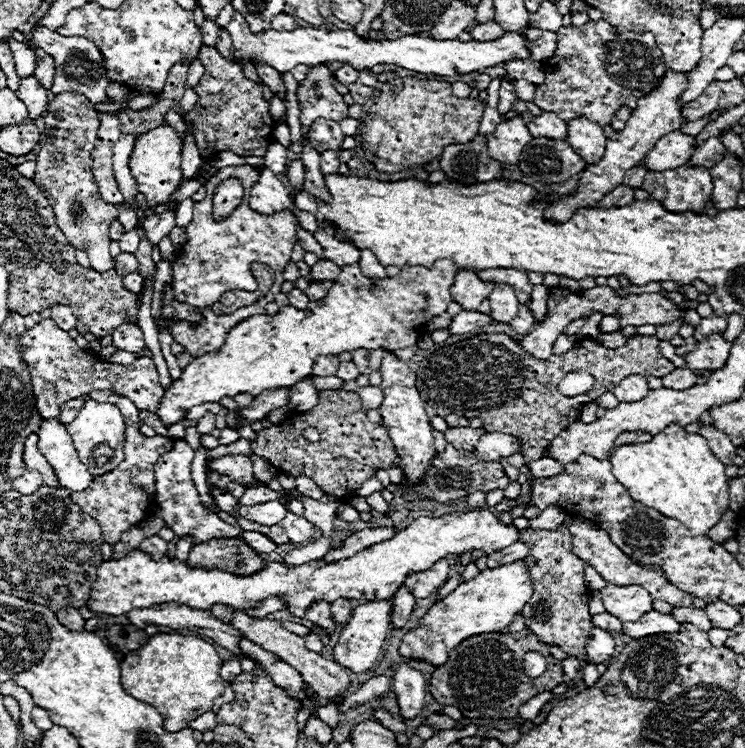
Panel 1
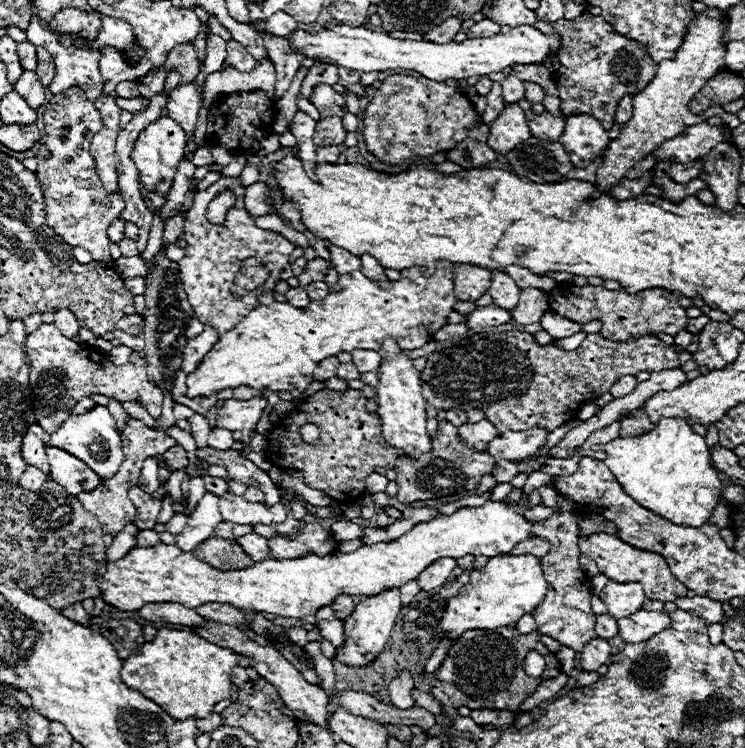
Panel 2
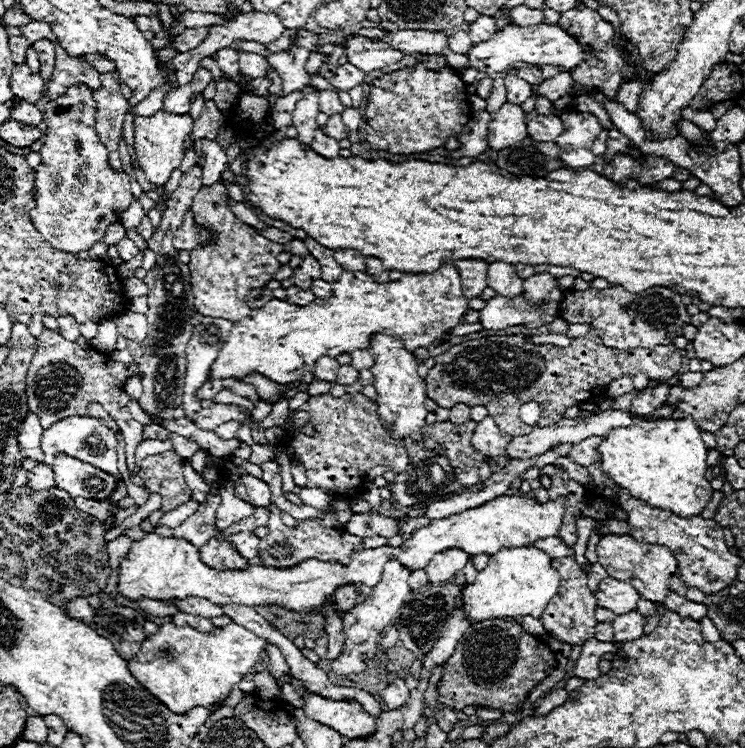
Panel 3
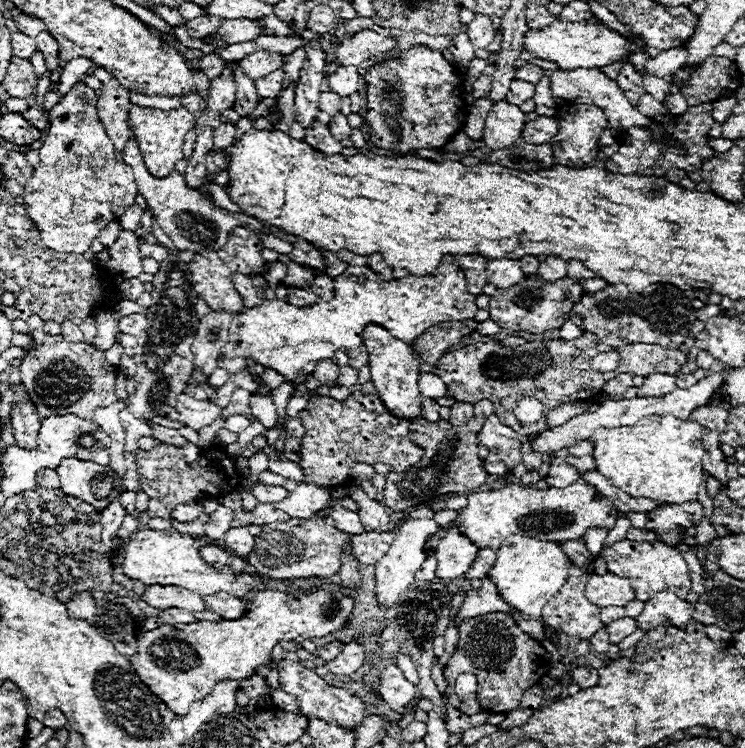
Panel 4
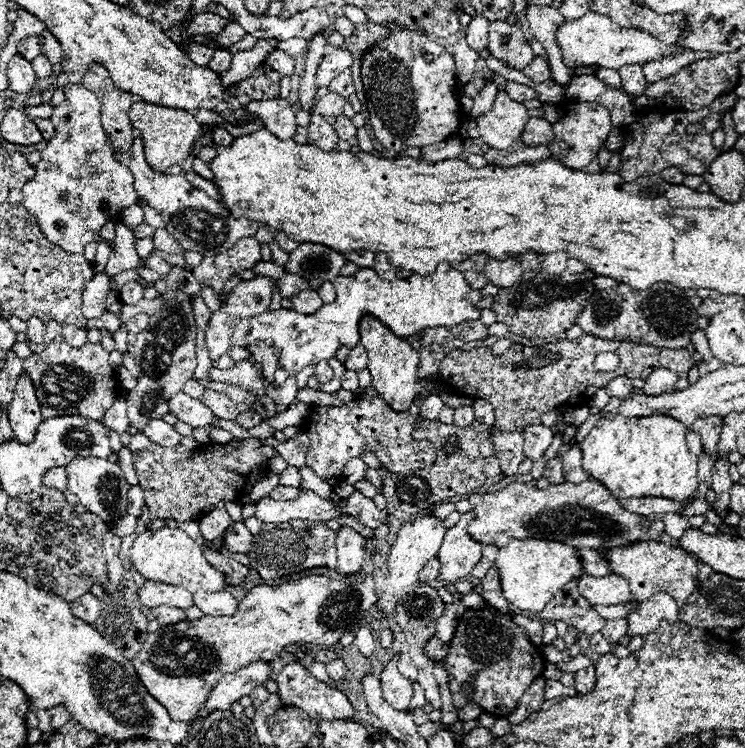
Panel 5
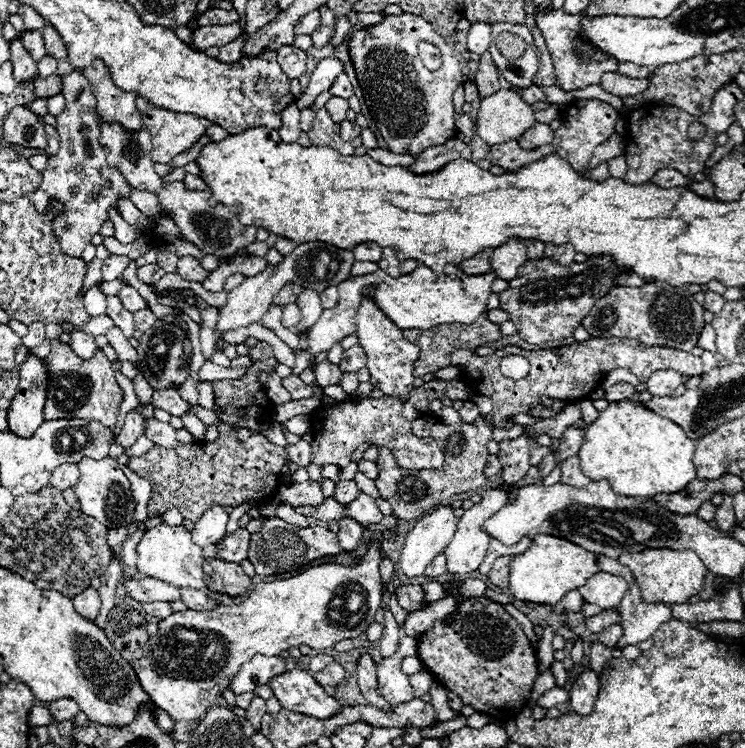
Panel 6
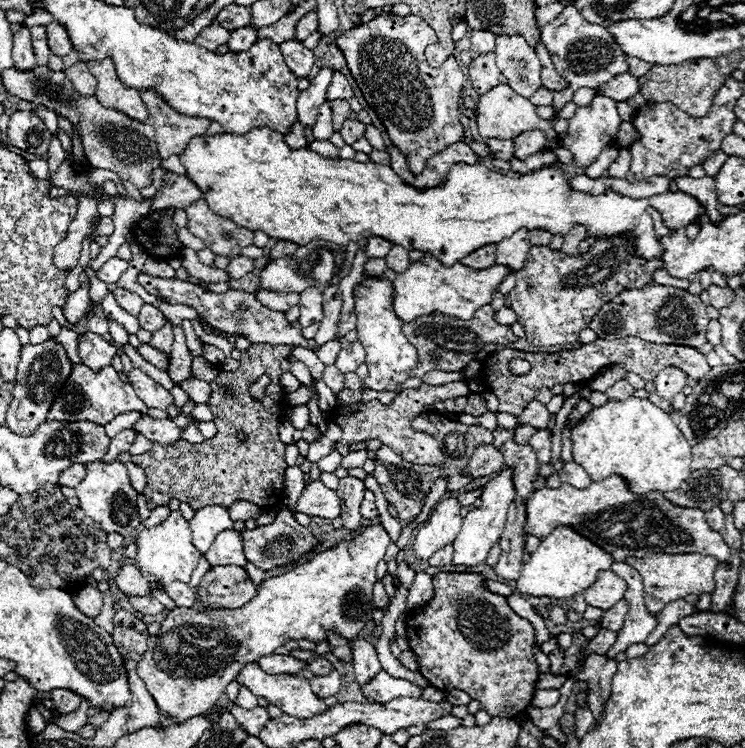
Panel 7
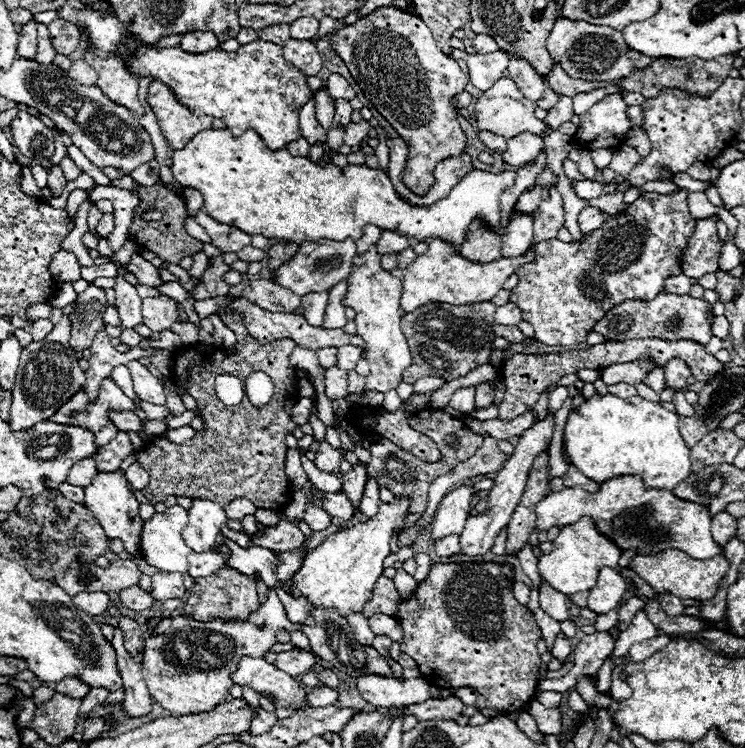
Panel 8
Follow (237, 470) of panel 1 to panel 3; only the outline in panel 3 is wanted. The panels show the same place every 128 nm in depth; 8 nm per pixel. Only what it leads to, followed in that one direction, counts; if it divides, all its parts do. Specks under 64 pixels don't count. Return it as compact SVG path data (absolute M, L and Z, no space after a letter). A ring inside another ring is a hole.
M172 434L172 444L174 444L174 450L180 454L180 458L184 458L184 460L190 460L198 450L200 450L200 446L196 444L196 442L192 442L192 440L188 440L188 438L184 438L184 436L180 436L180 434ZM268 504L270 510L270 518L268 518L268 534L260 540L260 560L264 566L276 566L276 568L290 568L298 562L304 562L308 558L318 558L318 560L348 560L348 556L352 552L362 550L360 548L360 540L358 536L350 536L344 530L338 528L326 528L322 526L320 520L302 520L300 526L296 528L288 528L280 522L278 516L278 508L272 504Z

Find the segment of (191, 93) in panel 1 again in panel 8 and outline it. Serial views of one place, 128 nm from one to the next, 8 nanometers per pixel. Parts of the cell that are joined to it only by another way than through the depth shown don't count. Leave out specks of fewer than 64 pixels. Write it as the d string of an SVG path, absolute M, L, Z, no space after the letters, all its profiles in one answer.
M298 138L298 140L290 142L286 148L288 148L288 152L294 154L294 156L308 156L308 148L310 148L310 144L308 144L306 138Z

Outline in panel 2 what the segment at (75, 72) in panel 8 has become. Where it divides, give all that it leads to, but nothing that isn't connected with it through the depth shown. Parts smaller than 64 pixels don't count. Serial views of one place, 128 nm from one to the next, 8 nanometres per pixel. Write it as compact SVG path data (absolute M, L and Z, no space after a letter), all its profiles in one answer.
M72 86L72 90L56 94L44 104L44 124L44 138L40 140L42 146L36 156L36 178L46 198L48 226L54 228L54 232L60 234L64 242L72 248L84 248L92 254L96 262L100 262L102 266L110 266L112 242L108 240L106 230L110 222L120 218L124 210L124 200L120 198L120 192L110 196L106 194L96 174L94 158L90 156L92 136L102 128L100 112L78 86Z

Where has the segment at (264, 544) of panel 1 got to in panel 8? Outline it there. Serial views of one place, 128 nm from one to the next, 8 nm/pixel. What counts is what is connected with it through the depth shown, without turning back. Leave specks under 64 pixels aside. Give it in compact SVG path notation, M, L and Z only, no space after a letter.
M226 544L218 546L218 552L208 550L208 552L192 552L190 562L190 570L188 574L192 578L200 578L200 576L210 576L214 572L218 572L222 566L226 566L226 560L230 558L230 550Z

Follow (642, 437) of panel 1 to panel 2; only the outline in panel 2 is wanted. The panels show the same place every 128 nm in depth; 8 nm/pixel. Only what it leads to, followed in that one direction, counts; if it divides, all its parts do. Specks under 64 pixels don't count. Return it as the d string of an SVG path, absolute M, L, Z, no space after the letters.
M636 410L632 418L626 418L622 422L622 430L620 430L620 436L626 438L626 436L638 436L638 434L646 434L652 430L652 422L646 418L646 414L642 410Z

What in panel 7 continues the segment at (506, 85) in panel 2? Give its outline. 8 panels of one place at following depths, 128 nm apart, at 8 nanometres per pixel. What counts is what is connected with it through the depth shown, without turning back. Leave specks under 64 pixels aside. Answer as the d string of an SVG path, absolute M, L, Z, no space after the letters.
M538 88L538 90L530 96L530 102L536 104L536 106L552 106L552 92L546 90L546 88Z

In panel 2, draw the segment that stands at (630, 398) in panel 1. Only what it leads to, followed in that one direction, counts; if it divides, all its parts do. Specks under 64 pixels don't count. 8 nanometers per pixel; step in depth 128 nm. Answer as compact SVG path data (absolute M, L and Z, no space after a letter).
M632 376L620 378L620 382L616 382L616 386L612 386L610 394L612 394L614 398L622 398L622 396L626 396L626 394L632 394L632 390L636 388L636 384L638 384L638 380L632 378Z

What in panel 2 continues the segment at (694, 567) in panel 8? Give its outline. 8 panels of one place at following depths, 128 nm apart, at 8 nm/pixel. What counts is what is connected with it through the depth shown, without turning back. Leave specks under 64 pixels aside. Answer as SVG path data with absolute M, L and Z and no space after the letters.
M590 534L590 536L580 536L578 538L578 548L582 554L586 554L588 558L592 558L600 572L614 580L614 582L640 582L644 586L644 594L648 594L650 600L662 600L662 602L674 602L678 596L686 596L686 588L672 576L666 560L660 554L652 554L648 550L636 550L624 542L620 542L620 538L612 536L612 534Z

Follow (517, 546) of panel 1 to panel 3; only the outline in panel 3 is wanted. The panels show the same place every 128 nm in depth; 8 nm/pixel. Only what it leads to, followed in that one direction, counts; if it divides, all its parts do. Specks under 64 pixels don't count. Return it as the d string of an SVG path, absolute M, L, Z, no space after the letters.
M556 536L536 540L536 542L528 544L528 546L534 546L534 548L538 548L538 550L546 552L550 558L562 558L564 554L572 554L572 556L574 556L574 550L568 548L568 546L564 546L564 542L560 542L560 538L556 538Z

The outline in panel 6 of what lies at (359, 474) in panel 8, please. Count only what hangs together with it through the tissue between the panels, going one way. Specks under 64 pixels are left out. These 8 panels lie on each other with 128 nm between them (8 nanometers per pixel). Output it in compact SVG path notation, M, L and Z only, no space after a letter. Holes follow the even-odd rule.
M338 480L338 482L336 482L334 498L336 498L338 502L348 504L348 502L352 502L352 498L356 498L356 494L360 494L360 490L358 490L358 486L356 486L354 480ZM342 518L340 520L340 530L338 530L338 542L342 552L354 552L360 546L364 528L352 520L352 518Z

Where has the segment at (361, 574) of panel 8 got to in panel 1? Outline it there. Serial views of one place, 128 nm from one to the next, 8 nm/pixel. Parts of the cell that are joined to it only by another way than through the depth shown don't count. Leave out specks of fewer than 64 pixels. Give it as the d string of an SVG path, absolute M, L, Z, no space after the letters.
M156 634L134 652L128 652L122 662L122 682L128 694L154 706L164 718L164 730L176 732L212 708L212 702L222 696L224 680L218 676L222 658L214 646L196 636Z

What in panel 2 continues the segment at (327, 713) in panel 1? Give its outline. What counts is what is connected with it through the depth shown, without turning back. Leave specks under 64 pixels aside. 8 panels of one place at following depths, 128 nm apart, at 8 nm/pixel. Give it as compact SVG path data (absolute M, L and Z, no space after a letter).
M308 642L304 646L304 650L308 650L308 654L312 654L312 658L316 662L316 674L318 674L320 688L328 696L334 696L334 666L332 666L332 660L322 654L320 642Z

